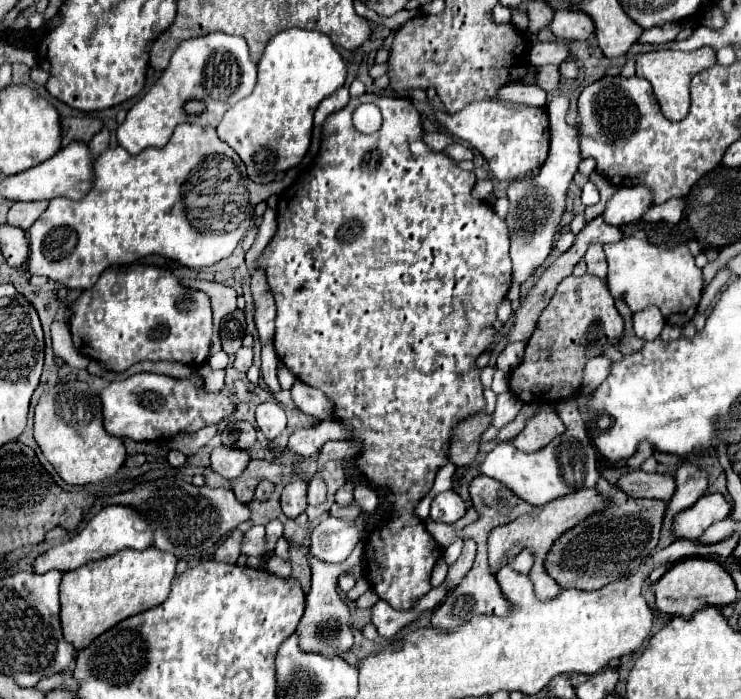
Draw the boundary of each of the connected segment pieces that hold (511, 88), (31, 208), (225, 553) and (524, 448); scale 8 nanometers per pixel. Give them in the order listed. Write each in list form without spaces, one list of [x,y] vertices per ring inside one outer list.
[[[508,84],[500,92],[502,100],[518,102],[518,104],[528,104],[528,106],[546,106],[546,92],[538,88],[536,84],[526,86],[526,84]]]
[[[42,200],[42,202],[16,202],[8,212],[8,224],[22,228],[22,230],[28,230],[38,220],[38,216],[46,210],[46,206],[48,206],[46,200]]]
[[[234,530],[232,536],[216,550],[214,560],[224,562],[224,564],[234,564],[238,560],[238,556],[240,556],[240,552],[238,552],[240,542],[242,542],[242,532],[240,530]]]
[[[542,408],[534,418],[528,420],[526,428],[514,438],[514,446],[520,452],[532,454],[532,452],[548,446],[564,430],[566,428],[564,428],[560,416],[548,408]]]

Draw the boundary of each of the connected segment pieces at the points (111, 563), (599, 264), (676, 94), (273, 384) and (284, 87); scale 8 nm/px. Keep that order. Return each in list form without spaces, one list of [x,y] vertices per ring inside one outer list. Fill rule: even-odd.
[[[146,548],[142,552],[120,550],[116,556],[104,558],[104,562],[88,562],[70,574],[64,574],[60,584],[60,624],[66,642],[72,644],[74,650],[84,650],[94,638],[98,638],[98,634],[110,630],[118,622],[162,604],[170,594],[170,586],[176,576],[176,562],[174,554],[166,554],[158,548]]]
[[[592,244],[584,256],[586,264],[588,264],[588,272],[598,276],[598,278],[606,278],[606,258],[604,258],[604,250],[602,244]]]
[[[702,46],[698,50],[692,52],[682,52],[682,50],[656,50],[656,52],[646,52],[640,54],[636,60],[636,76],[646,78],[652,88],[654,94],[660,102],[662,114],[668,120],[680,122],[686,118],[688,108],[690,108],[690,80],[692,76],[696,76],[698,72],[710,68],[716,64],[716,50],[710,46]]]
[[[273,345],[264,346],[261,352],[261,374],[267,388],[276,393],[280,391],[281,387],[276,378],[277,365],[279,363],[278,355]]]
[[[290,28],[284,32],[278,32],[264,50],[264,56],[258,64],[258,84],[254,92],[234,104],[218,124],[218,136],[226,144],[234,148],[234,152],[242,158],[248,170],[248,178],[256,184],[268,184],[274,180],[276,172],[284,172],[288,168],[294,168],[302,162],[304,154],[310,148],[312,138],[312,118],[316,106],[334,90],[344,86],[346,80],[346,64],[342,62],[342,56],[336,52],[334,44],[326,34],[314,32],[314,30],[302,30],[302,28]]]

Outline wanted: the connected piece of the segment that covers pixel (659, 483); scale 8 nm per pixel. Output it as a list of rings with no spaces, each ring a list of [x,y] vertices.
[[[632,470],[618,480],[618,488],[634,498],[654,498],[670,502],[676,492],[676,482],[670,474],[648,474],[644,470]]]

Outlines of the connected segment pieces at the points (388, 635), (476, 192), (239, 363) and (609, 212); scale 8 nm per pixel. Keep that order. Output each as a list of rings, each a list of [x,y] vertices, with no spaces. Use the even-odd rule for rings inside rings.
[[[378,600],[372,606],[372,624],[376,626],[380,638],[384,638],[384,640],[392,640],[396,632],[400,632],[404,626],[412,624],[418,618],[420,618],[420,612],[414,612],[414,610],[398,612],[382,600]]]
[[[478,180],[472,190],[472,196],[478,200],[486,200],[490,194],[492,194],[492,180]]]
[[[240,348],[236,352],[236,360],[234,360],[234,368],[238,368],[240,372],[248,372],[248,368],[252,366],[252,348]]]
[[[630,186],[620,188],[606,204],[604,218],[608,224],[622,226],[630,222],[638,222],[648,208],[652,206],[652,192],[646,186]]]

